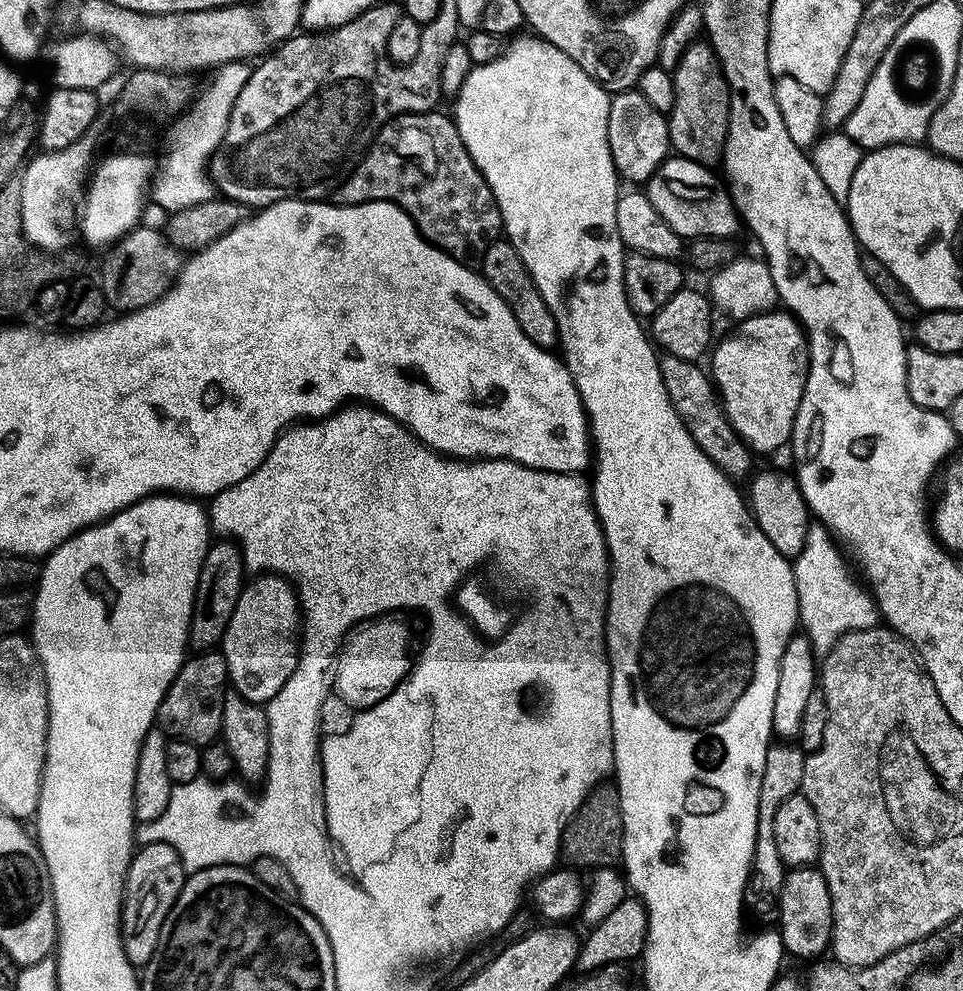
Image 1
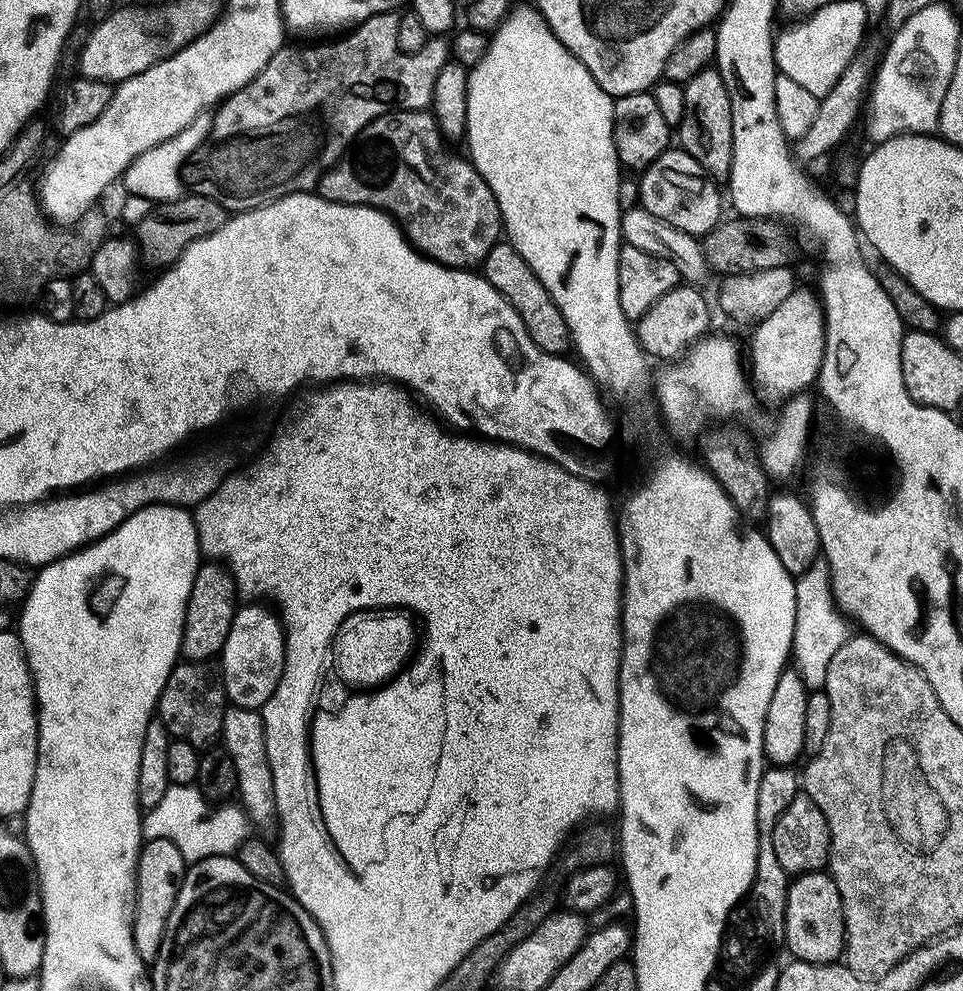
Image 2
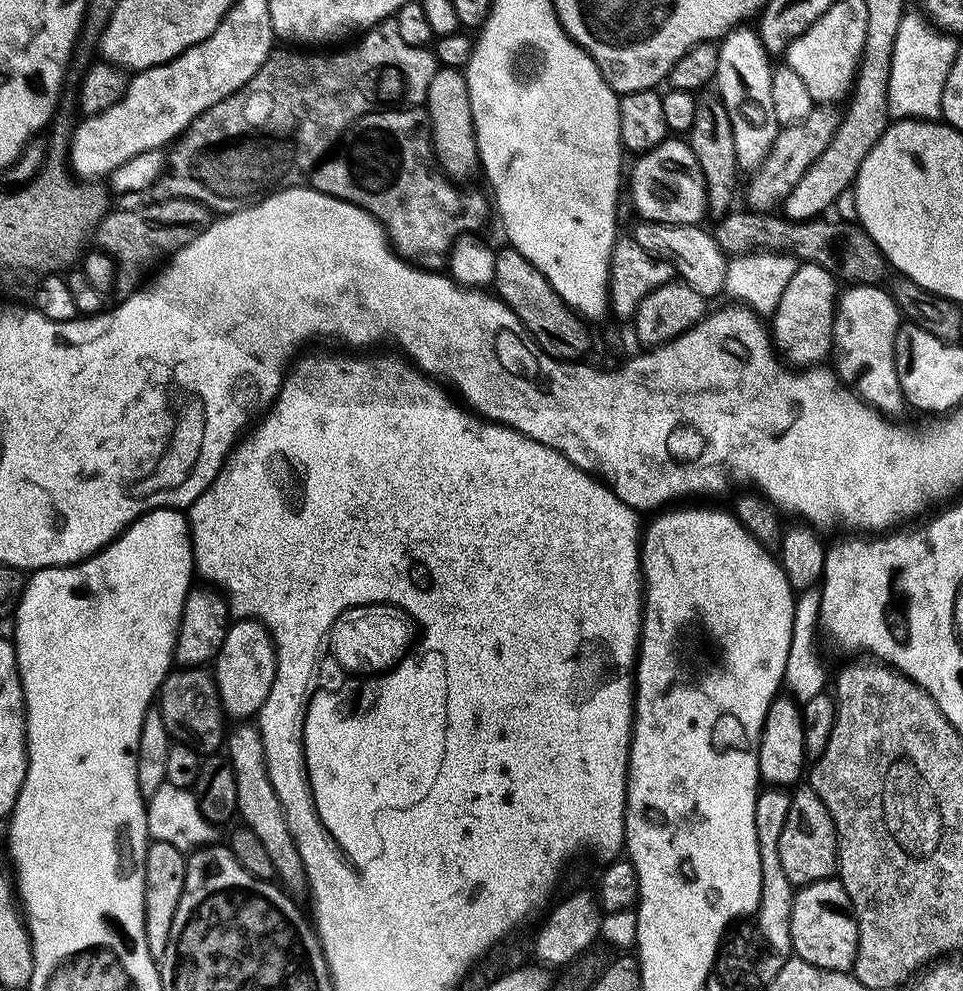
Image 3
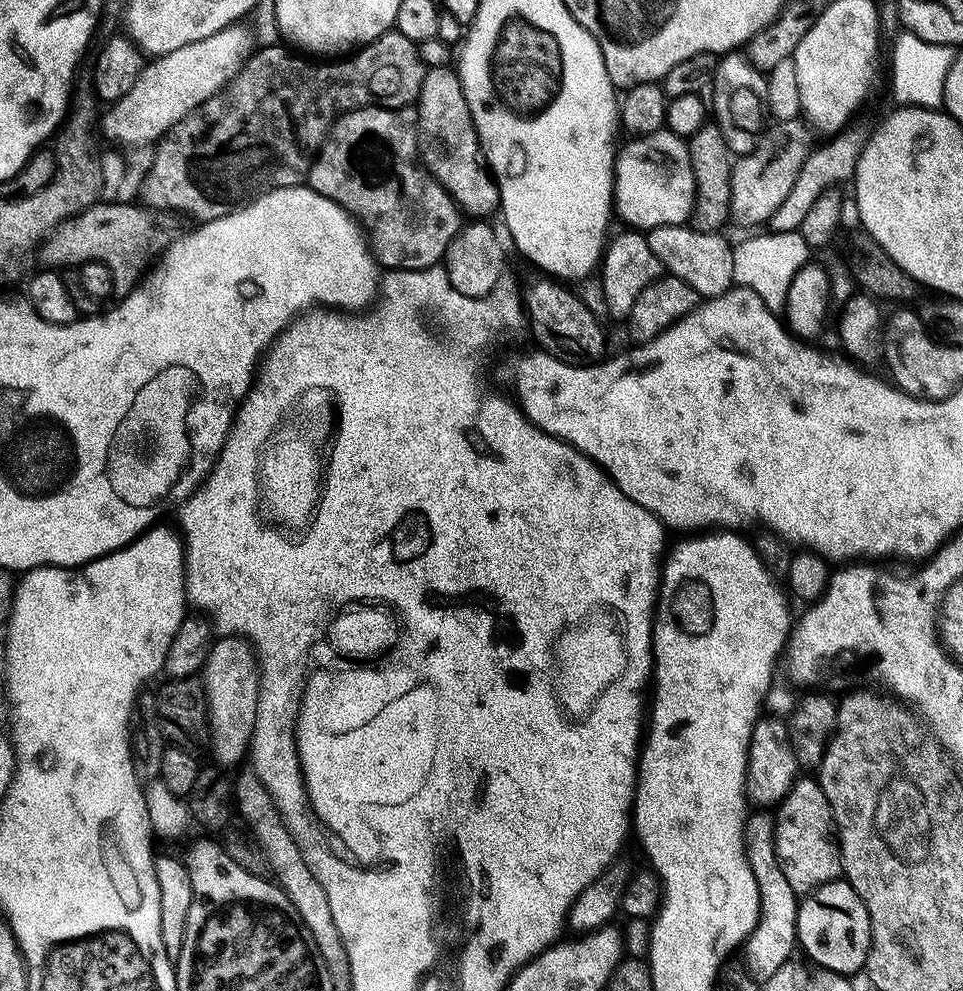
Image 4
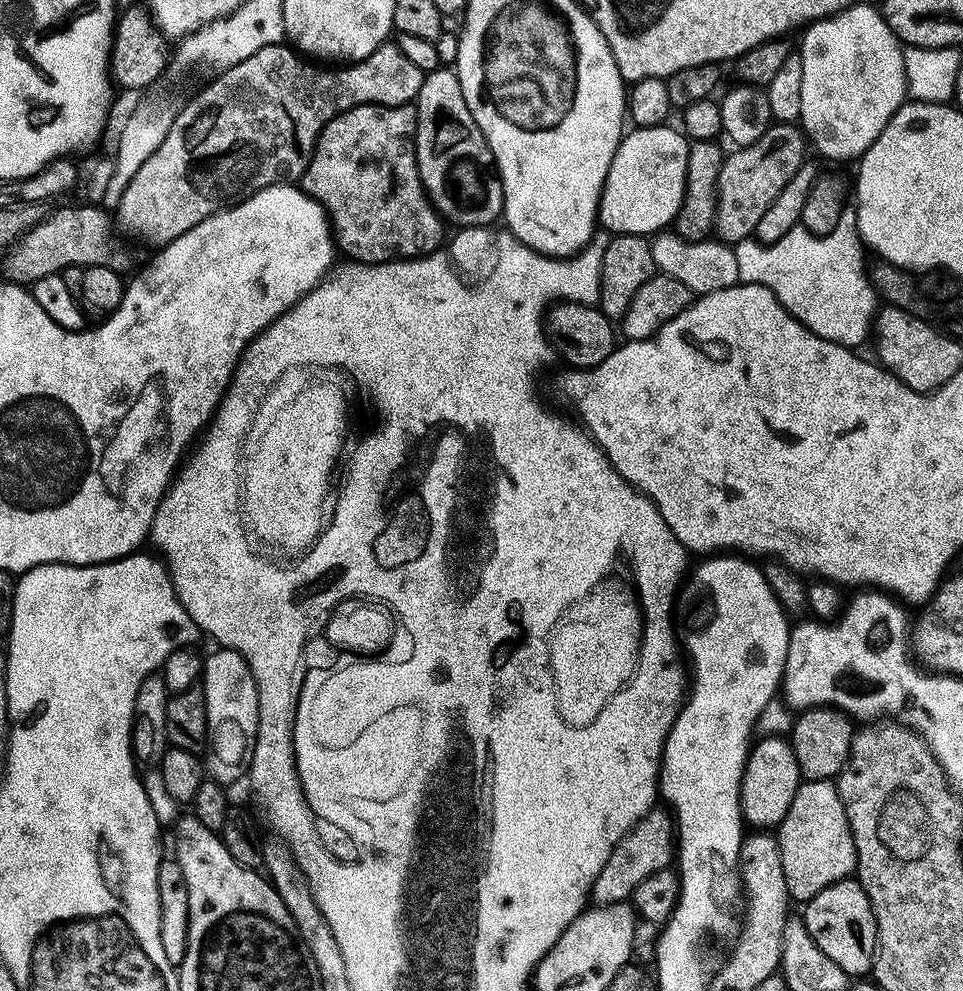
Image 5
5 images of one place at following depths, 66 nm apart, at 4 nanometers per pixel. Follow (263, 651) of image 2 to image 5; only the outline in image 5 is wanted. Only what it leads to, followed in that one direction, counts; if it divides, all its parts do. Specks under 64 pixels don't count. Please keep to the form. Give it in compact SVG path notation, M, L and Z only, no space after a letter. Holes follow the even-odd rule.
M217 647L216 652L204 656L204 674L202 687L206 698L206 726L208 727L208 746L206 749L206 772L211 779L225 786L232 786L235 780L249 775L254 746L258 734L258 686L254 686L254 674L242 658L240 652L229 648Z

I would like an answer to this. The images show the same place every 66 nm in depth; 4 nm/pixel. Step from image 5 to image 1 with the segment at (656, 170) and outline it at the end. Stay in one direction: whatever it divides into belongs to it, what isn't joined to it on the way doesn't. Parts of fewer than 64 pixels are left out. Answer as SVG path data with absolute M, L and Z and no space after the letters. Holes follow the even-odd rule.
M672 154L660 163L659 170L646 181L649 202L681 238L732 238L742 228L731 191L726 187L725 181L719 175L716 177L712 171L711 167Z

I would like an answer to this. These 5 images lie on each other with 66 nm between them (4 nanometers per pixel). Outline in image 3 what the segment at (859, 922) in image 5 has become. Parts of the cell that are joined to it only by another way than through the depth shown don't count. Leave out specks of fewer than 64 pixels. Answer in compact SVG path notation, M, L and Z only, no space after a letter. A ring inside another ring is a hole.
M839 879L819 880L795 889L790 910L790 938L793 953L806 962L831 972L848 972L856 963L859 925Z

